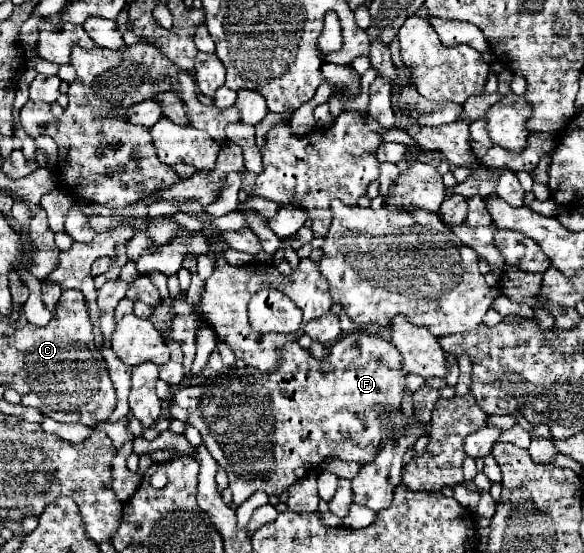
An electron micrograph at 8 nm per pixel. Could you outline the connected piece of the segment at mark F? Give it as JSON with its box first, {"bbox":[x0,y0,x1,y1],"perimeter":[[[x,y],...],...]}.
{"bbox":[170,333,408,507],"perimeter":[[[350,333],[334,341],[334,347],[328,349],[324,359],[314,359],[298,343],[284,345],[280,355],[282,359],[276,371],[262,373],[250,367],[228,367],[216,377],[210,377],[208,383],[184,387],[172,395],[170,415],[178,421],[188,421],[200,431],[204,445],[228,473],[234,507],[257,490],[266,495],[282,495],[292,481],[306,477],[328,457],[340,457],[342,461],[360,465],[374,461],[374,453],[382,447],[382,425],[386,423],[382,409],[400,409],[402,397],[408,391],[398,349],[368,333]]]}

